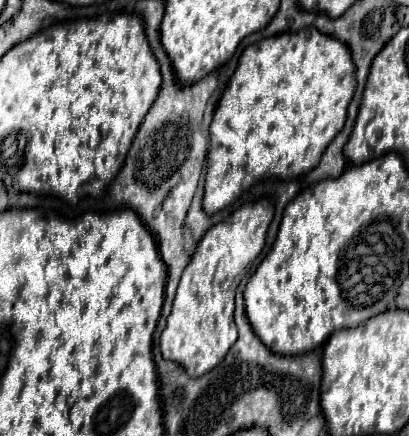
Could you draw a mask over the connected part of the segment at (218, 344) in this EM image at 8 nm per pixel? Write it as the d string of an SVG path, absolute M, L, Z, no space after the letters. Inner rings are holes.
M260 198L256 202L244 202L238 210L234 210L230 214L230 218L212 226L202 236L202 240L198 242L196 252L194 252L190 264L186 266L186 270L182 274L172 312L168 316L168 324L166 324L166 328L160 336L162 356L166 360L172 360L172 362L178 362L180 366L184 366L184 370L192 378L200 378L202 374L210 372L226 356L230 346L236 342L238 334L236 334L236 324L234 324L234 292L236 292L240 280L244 278L248 266L262 252L266 232L268 232L272 218L274 218L274 200L272 198Z

